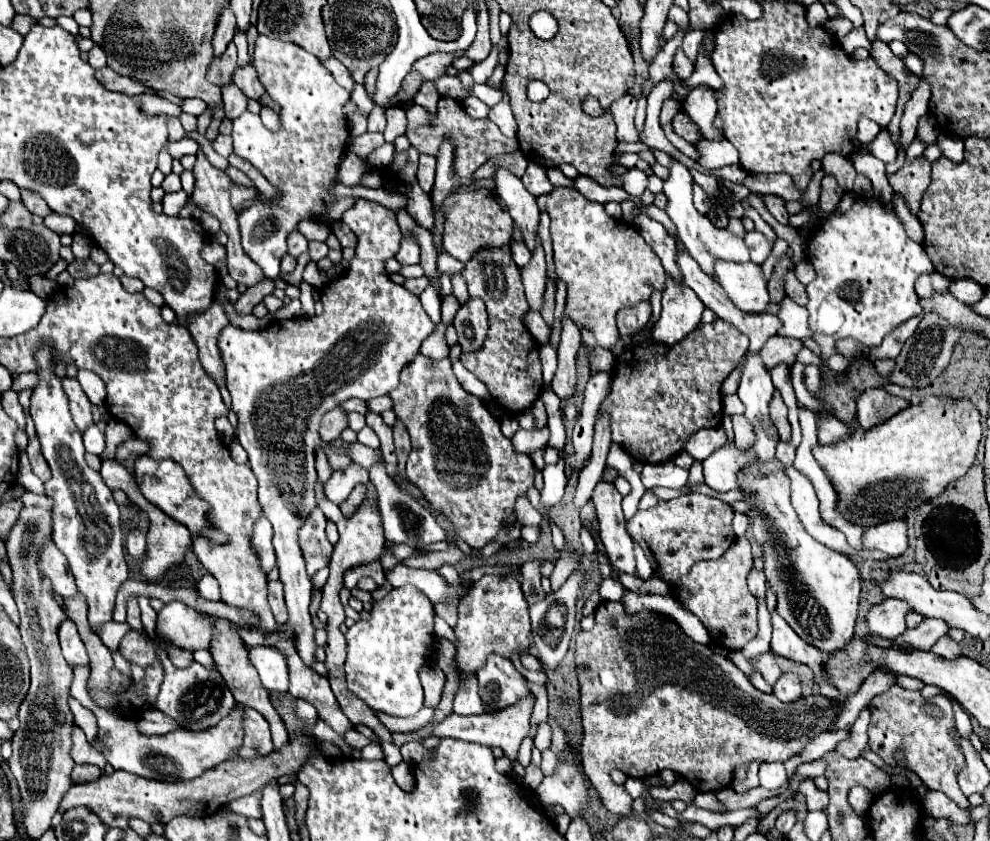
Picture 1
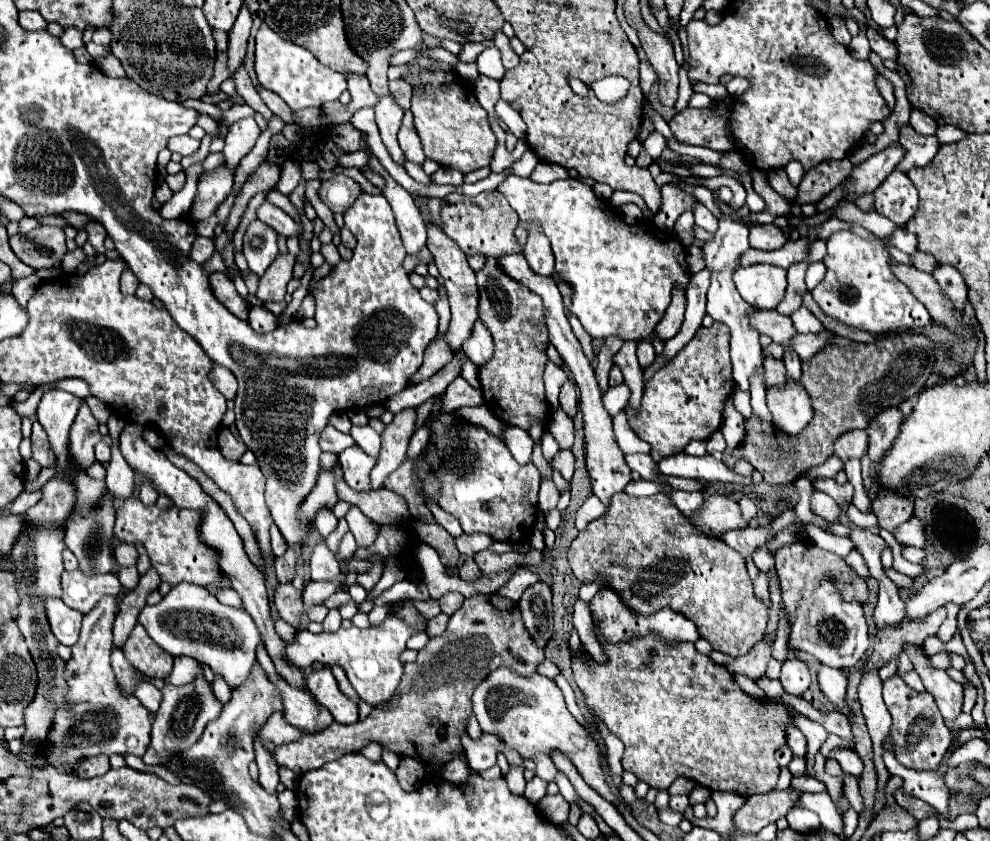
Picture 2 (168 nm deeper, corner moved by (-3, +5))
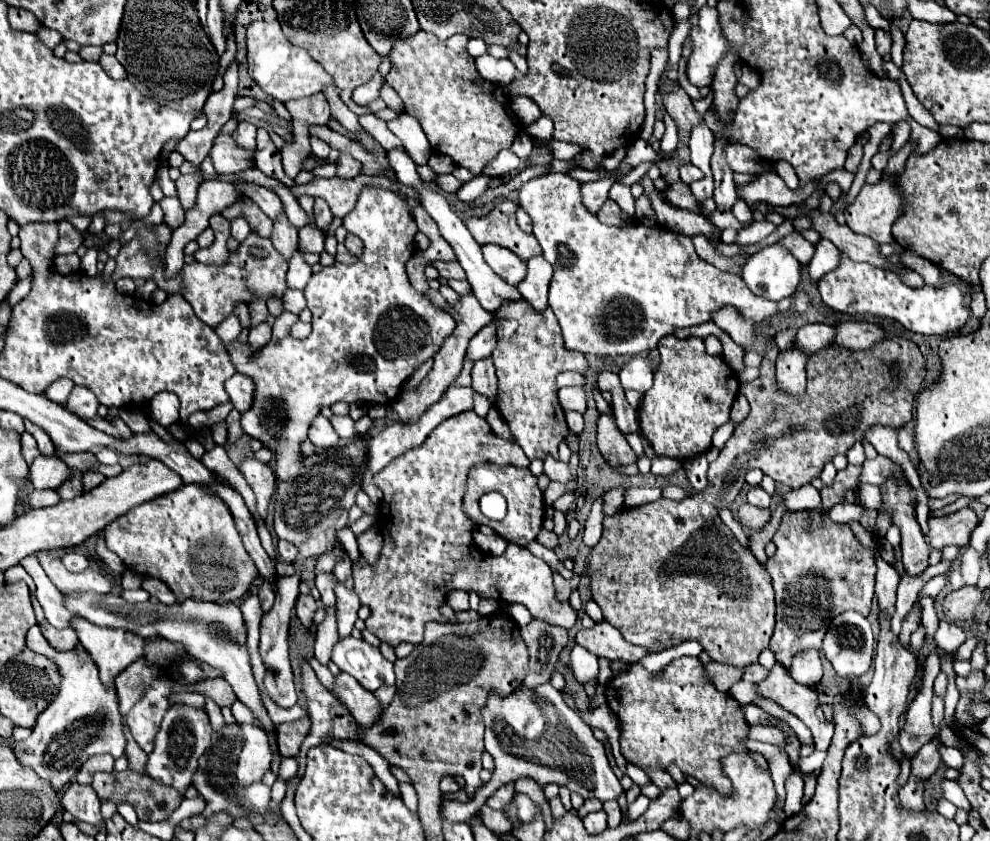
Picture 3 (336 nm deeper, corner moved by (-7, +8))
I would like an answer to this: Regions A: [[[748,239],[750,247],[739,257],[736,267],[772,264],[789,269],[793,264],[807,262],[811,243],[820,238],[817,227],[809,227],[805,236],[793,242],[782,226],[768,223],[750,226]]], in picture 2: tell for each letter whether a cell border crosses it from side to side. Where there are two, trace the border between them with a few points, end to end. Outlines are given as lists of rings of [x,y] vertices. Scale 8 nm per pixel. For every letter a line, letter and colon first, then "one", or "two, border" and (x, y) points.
A: two, border (788, 239), (777, 249), (766, 250), (750, 247)

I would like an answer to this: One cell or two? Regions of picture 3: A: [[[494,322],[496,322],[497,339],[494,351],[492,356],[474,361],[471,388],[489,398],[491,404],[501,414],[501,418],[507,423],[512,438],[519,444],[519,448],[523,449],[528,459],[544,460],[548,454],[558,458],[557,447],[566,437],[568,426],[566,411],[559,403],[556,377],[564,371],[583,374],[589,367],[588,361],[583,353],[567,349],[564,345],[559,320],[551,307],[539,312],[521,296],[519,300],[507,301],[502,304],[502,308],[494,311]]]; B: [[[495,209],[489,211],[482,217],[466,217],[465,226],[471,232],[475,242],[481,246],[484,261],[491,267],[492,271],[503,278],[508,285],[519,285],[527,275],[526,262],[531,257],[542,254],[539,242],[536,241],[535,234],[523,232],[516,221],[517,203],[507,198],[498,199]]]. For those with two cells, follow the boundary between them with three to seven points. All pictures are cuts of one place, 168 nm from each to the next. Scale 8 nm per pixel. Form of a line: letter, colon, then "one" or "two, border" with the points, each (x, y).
A: two, border (492, 355), (492, 363), (497, 380), (493, 405)
B: two, border (481, 246), (485, 243), (499, 244), (509, 248), (525, 262)

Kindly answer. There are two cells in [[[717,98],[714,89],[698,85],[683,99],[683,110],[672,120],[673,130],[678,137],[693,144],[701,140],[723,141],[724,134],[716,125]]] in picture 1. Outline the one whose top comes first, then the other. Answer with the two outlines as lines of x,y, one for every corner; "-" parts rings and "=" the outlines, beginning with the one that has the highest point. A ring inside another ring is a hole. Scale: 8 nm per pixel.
706,85
693,88
688,97
683,99
683,111
698,126
702,138
707,141
723,141
725,138
723,132
714,125
717,115
717,98
714,96
714,89
=
683,110
676,114
674,120
672,120
672,126
676,135
685,139
687,143
693,144
702,138
702,134
700,133
698,126
695,125
691,117
688,117
688,114

